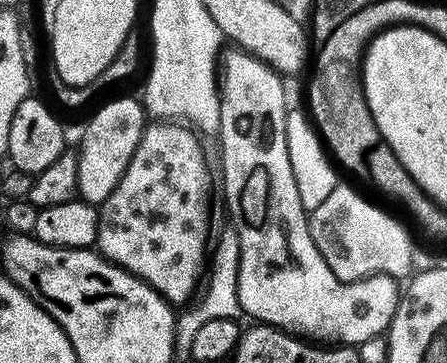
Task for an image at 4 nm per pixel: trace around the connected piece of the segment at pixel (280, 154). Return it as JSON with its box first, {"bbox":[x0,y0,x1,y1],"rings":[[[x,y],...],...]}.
{"bbox":[216,49,400,345],"rings":[[[226,49],[220,55],[220,125],[216,132],[216,139],[222,142],[222,191],[226,194],[226,207],[230,210],[230,215],[234,218],[234,227],[232,227],[233,234],[238,237],[238,296],[240,297],[240,305],[242,306],[242,315],[248,317],[251,315],[251,320],[257,321],[262,325],[269,325],[278,328],[279,331],[287,332],[295,337],[305,337],[310,341],[317,341],[322,345],[357,345],[368,341],[372,337],[383,334],[389,328],[390,322],[394,320],[394,314],[398,308],[398,301],[400,298],[400,283],[399,280],[392,278],[390,275],[369,275],[366,279],[357,279],[355,283],[345,283],[340,277],[336,277],[336,273],[332,273],[332,269],[328,265],[328,261],[324,261],[324,257],[320,253],[320,249],[316,249],[316,245],[312,241],[312,233],[310,232],[310,221],[308,213],[304,209],[304,205],[300,205],[300,193],[296,193],[296,177],[292,177],[292,161],[288,161],[288,141],[286,140],[286,112],[288,104],[286,104],[286,87],[283,76],[275,71],[273,67],[257,56],[250,54],[248,51],[241,49]]]}

